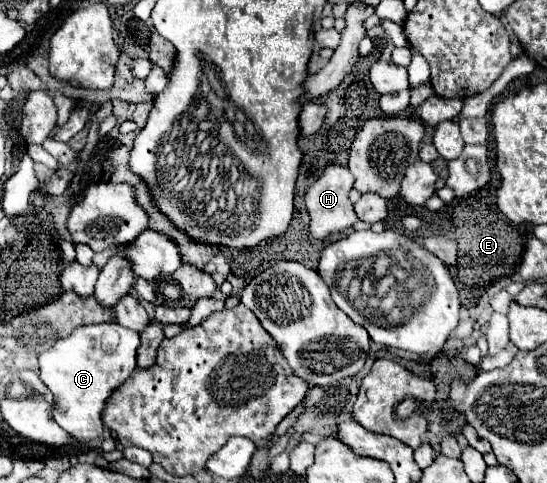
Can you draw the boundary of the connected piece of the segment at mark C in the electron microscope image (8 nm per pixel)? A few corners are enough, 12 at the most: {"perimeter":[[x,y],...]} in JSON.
{"perimeter":[[73,330],[39,356],[53,418],[103,434],[105,402],[137,368],[139,334]]}

